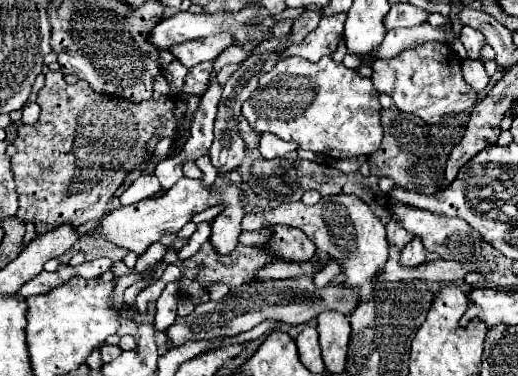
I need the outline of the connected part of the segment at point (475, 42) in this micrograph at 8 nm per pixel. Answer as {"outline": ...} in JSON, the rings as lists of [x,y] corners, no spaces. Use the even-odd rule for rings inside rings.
{"outline":[[[463,25],[463,29],[461,29],[461,37],[459,37],[459,39],[461,39],[461,43],[465,45],[469,59],[477,59],[481,47],[485,45],[485,37],[483,37],[483,33],[477,31],[477,29],[473,29],[473,27],[469,27],[469,25]]]}

